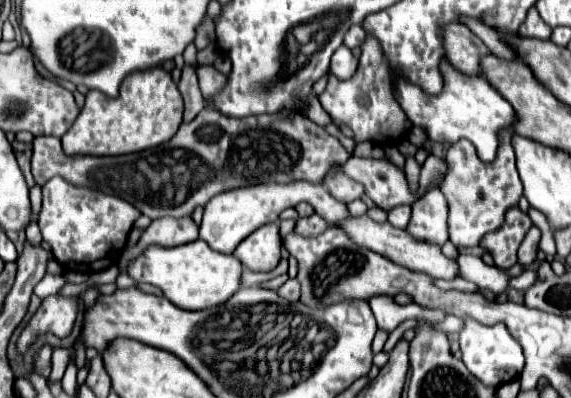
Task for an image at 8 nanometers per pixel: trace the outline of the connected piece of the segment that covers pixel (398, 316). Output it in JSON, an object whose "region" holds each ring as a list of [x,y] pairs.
{"region":[[[372,296],[372,300],[368,300],[374,318],[378,322],[378,328],[392,332],[400,322],[404,320],[428,320],[428,322],[442,322],[446,318],[444,310],[430,310],[424,308],[420,304],[396,304],[392,296]]]}

